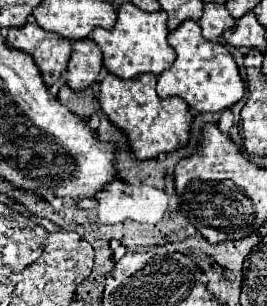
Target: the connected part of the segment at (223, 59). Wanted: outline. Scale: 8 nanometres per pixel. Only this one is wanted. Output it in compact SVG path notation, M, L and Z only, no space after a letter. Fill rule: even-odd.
M194 20L182 22L168 34L168 42L176 50L172 68L158 76L158 96L180 96L198 112L220 112L234 106L244 96L244 82L232 54L218 42L208 42L200 34L200 26Z

